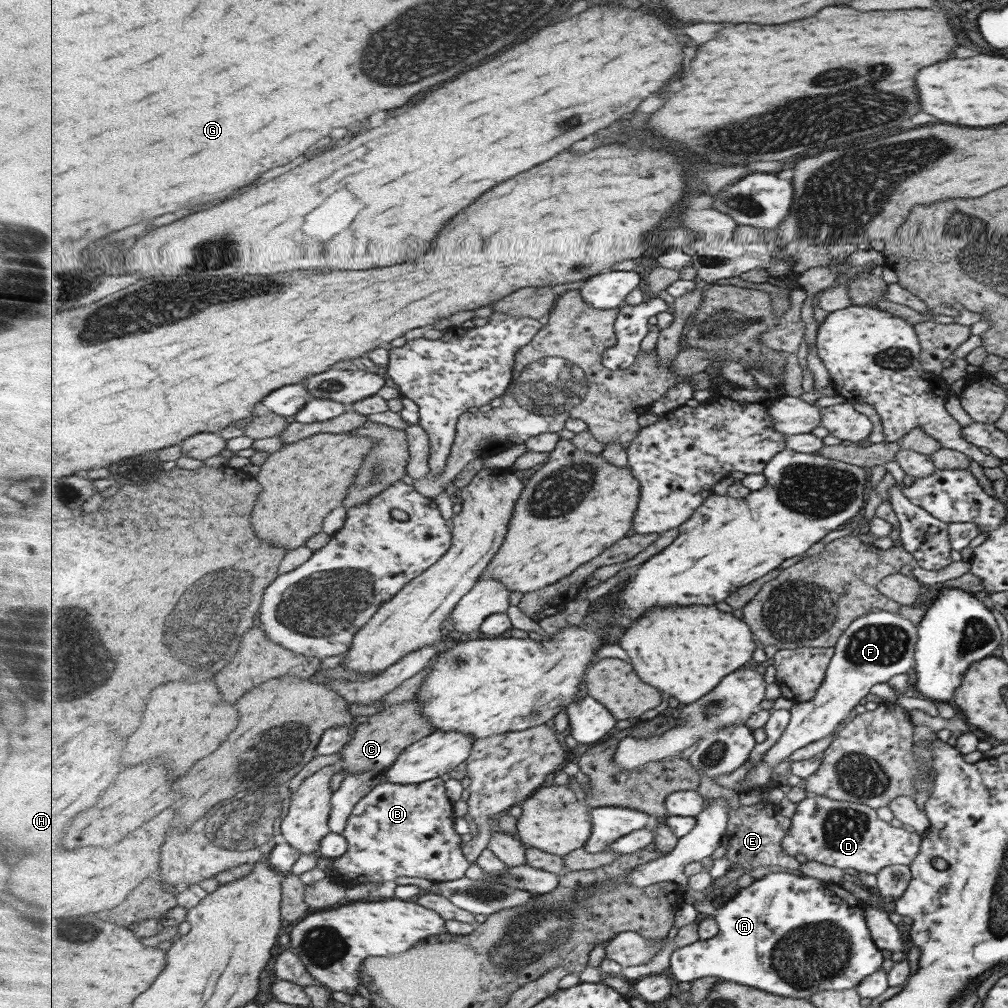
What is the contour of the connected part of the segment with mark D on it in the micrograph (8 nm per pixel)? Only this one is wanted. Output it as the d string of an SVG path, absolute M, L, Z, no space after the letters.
M817 795L807 797L797 803L792 816L792 828L784 841L786 854L804 855L808 860L845 870L853 868L875 875L883 866L901 864L909 866L918 854L920 836L901 828L893 828L879 820L876 810L864 803L838 801Z

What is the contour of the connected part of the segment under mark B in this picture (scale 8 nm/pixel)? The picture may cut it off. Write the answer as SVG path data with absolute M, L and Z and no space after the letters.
M433 778L421 784L401 784L382 781L365 798L359 800L342 836L348 841L348 852L333 862L330 876L341 884L394 882L397 878L413 877L428 881L450 882L465 878L473 864L463 857L463 840L455 830L456 806L447 796L446 781Z

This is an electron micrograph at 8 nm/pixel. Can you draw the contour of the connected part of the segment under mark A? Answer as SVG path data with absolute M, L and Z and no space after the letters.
M787 872L769 874L740 890L722 906L714 908L707 901L693 902L702 917L714 916L719 925L715 938L699 940L683 948L674 948L669 972L681 982L705 977L719 977L745 986L752 986L779 996L809 999L825 990L855 989L865 977L883 964L864 916L865 903L838 883L821 881L809 875L795 876Z

